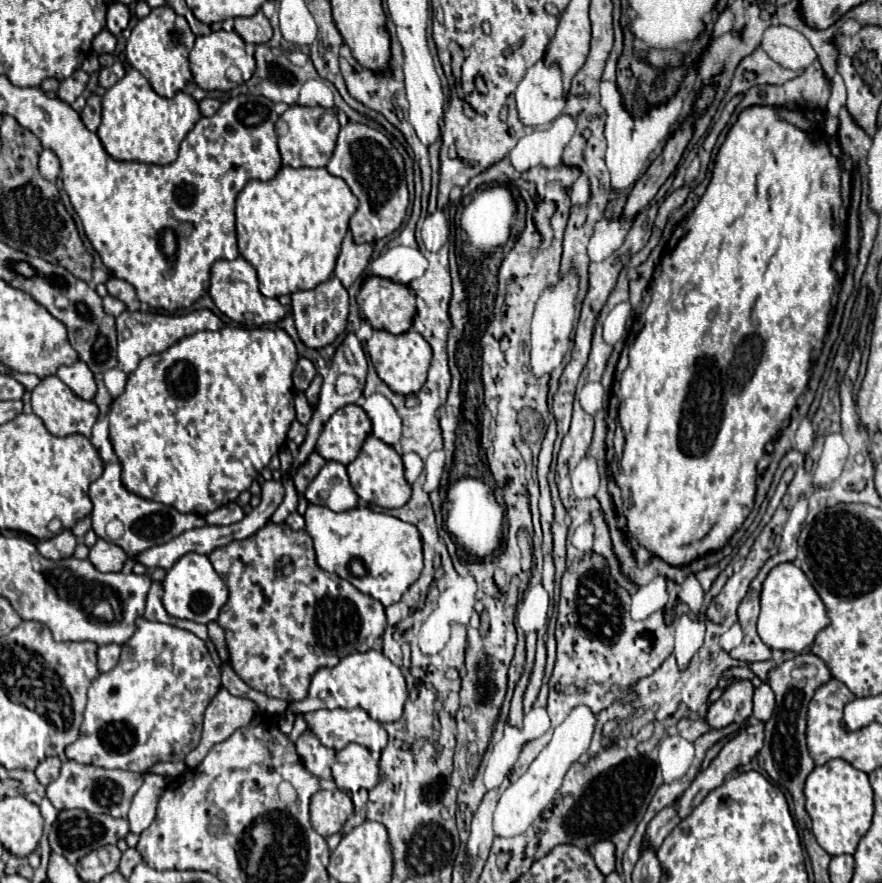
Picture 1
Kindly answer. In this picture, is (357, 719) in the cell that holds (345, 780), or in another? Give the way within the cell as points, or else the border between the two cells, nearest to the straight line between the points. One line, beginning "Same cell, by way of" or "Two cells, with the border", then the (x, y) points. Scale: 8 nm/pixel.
Two cells, with the border (337, 752), (343, 750), (348, 744), (356, 743), (364, 746), (364, 748), (368, 748), (371, 755), (378, 760)

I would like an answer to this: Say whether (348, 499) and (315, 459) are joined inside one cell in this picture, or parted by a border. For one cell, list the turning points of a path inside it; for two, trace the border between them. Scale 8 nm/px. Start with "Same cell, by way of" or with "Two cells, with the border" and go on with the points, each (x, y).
Two cells, with the border (303, 495), (312, 483), (312, 480), (318, 475), (318, 472), (327, 464), (327, 461)

